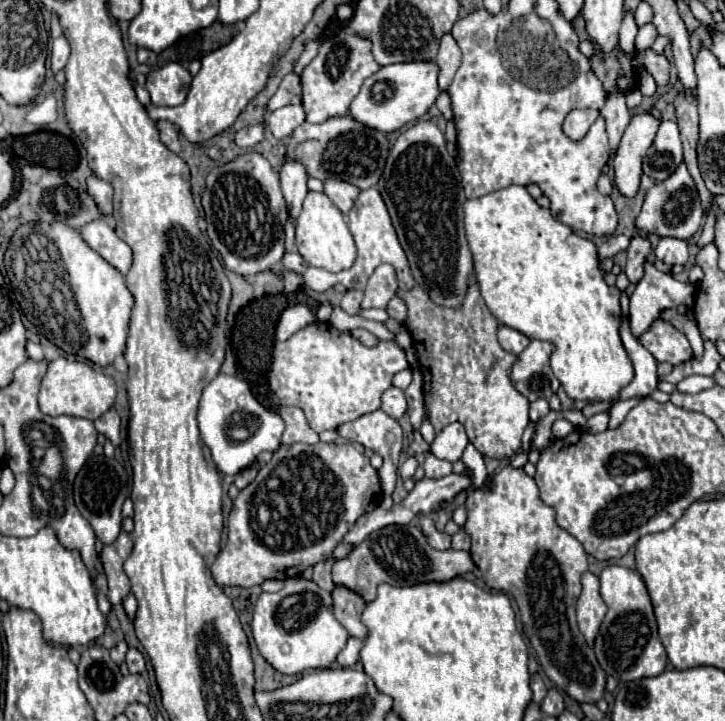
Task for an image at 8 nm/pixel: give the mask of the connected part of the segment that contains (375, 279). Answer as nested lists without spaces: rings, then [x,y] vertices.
[[[379,265],[375,273],[369,277],[369,283],[365,287],[365,299],[363,299],[363,309],[385,309],[391,297],[395,297],[397,291],[397,279],[393,273],[391,265]]]

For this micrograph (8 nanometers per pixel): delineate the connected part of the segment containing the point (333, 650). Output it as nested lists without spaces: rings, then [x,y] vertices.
[[[287,579],[281,591],[261,593],[253,611],[251,631],[265,661],[285,675],[331,667],[349,639],[347,629],[333,617],[331,605],[331,595],[307,579]]]

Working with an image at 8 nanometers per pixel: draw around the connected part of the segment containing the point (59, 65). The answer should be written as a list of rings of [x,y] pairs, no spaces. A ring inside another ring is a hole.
[[[63,35],[53,41],[53,49],[51,49],[51,71],[53,71],[53,75],[67,65],[69,51],[71,51],[69,43],[67,43],[67,39]]]

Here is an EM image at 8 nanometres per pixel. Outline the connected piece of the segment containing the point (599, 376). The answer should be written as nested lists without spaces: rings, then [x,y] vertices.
[[[509,185],[483,195],[477,201],[467,201],[465,233],[481,297],[497,321],[517,329],[529,339],[541,339],[555,345],[557,361],[551,361],[551,369],[573,401],[585,399],[591,403],[615,403],[621,389],[631,383],[633,371],[631,359],[619,337],[621,291],[603,281],[595,245],[589,239],[575,235],[567,225],[557,223],[551,217],[551,211],[539,207],[529,197],[527,188],[521,185]]]

